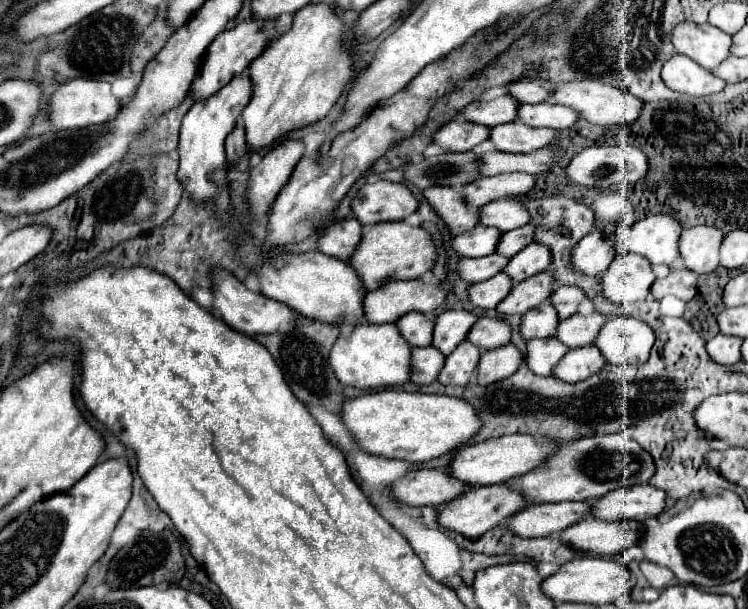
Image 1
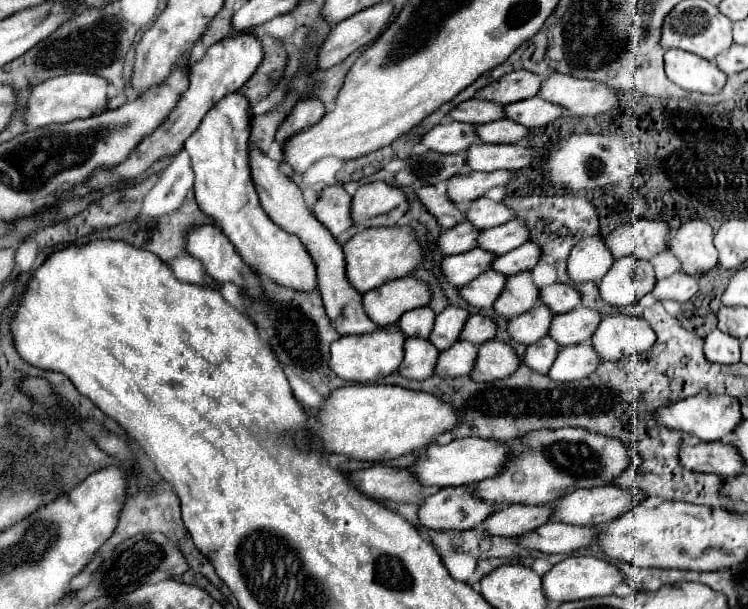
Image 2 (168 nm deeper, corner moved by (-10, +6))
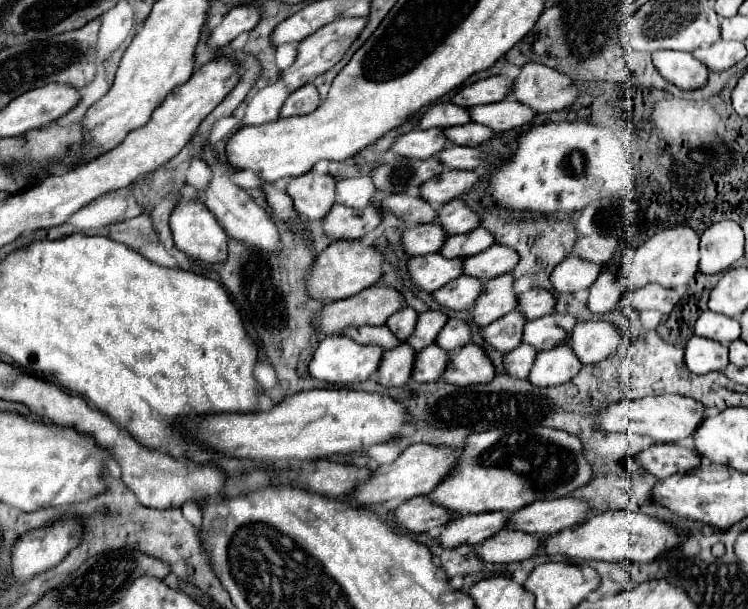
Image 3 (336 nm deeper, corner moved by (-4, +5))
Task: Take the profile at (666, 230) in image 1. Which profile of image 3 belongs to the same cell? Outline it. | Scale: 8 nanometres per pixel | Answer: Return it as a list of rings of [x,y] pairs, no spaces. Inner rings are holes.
[[[590,235],[590,237],[580,237],[574,247],[572,253],[578,255],[580,259],[592,261],[592,263],[606,263],[612,259],[614,251],[616,251],[618,241],[614,237],[602,237],[602,235]]]

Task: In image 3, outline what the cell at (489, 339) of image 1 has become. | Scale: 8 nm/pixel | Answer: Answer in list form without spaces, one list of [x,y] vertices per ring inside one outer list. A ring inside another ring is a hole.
[[[448,319],[448,323],[442,327],[442,331],[436,337],[436,345],[448,353],[460,349],[468,341],[470,341],[470,329],[460,319]]]

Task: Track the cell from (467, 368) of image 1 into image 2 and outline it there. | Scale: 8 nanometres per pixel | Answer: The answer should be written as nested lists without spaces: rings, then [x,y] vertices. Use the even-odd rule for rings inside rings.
[[[458,340],[452,348],[440,352],[440,360],[436,364],[436,374],[440,378],[456,378],[468,376],[474,370],[478,358],[478,348],[472,342]]]

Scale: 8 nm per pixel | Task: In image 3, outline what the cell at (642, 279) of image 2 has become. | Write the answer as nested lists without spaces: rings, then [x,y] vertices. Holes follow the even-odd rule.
[[[602,271],[598,279],[590,285],[588,295],[588,309],[596,315],[612,311],[622,297],[622,289],[616,283],[616,275],[612,271]]]

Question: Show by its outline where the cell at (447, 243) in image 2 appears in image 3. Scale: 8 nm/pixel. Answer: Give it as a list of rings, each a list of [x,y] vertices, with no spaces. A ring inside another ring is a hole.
[[[424,223],[424,225],[414,225],[402,231],[400,243],[404,251],[414,257],[414,255],[428,255],[434,253],[442,247],[446,233],[442,233],[438,223]]]

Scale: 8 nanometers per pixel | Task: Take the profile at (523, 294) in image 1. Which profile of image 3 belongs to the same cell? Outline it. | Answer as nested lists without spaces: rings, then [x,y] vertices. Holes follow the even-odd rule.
[[[510,273],[498,275],[484,283],[482,293],[478,295],[474,307],[472,307],[472,321],[480,327],[490,325],[492,321],[500,319],[502,315],[516,309],[516,293],[512,289],[514,279]]]

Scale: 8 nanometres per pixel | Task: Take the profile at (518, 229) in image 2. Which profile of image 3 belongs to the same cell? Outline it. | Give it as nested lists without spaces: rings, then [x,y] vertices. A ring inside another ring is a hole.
[[[476,227],[470,233],[446,237],[446,241],[438,253],[448,259],[470,257],[470,255],[476,255],[476,253],[488,249],[492,243],[494,243],[494,237],[490,237],[490,233],[486,233],[486,229]]]

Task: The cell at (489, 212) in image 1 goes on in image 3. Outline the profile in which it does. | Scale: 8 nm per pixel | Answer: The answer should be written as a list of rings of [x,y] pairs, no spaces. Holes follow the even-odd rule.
[[[452,199],[446,205],[438,207],[436,223],[446,231],[446,235],[458,235],[478,227],[478,217],[464,205],[464,201]]]

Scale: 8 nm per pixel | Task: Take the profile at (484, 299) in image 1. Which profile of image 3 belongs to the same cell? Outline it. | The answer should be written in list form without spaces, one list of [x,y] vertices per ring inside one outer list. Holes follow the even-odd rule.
[[[462,275],[462,277],[456,277],[454,281],[446,283],[442,289],[434,291],[432,297],[442,307],[448,307],[454,311],[466,311],[478,299],[478,289],[482,289],[482,283],[478,279]]]

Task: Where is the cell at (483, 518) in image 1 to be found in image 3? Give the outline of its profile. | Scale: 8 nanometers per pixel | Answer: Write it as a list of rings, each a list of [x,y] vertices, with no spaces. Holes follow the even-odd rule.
[[[426,497],[408,499],[394,509],[394,521],[412,533],[436,531],[438,527],[446,525],[452,517],[454,513],[432,505],[430,501],[426,501]]]

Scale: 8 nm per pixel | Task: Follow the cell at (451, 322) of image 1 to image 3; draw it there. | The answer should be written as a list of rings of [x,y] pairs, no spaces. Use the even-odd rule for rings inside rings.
[[[424,311],[418,315],[418,321],[416,321],[416,329],[414,333],[406,339],[406,343],[414,349],[414,351],[420,351],[424,347],[428,347],[430,343],[436,341],[442,325],[448,321],[448,317],[440,311]]]

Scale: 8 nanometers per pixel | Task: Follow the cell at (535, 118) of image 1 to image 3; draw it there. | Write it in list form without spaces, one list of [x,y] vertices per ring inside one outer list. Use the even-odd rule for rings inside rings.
[[[504,99],[500,103],[490,103],[490,105],[476,105],[470,107],[468,113],[474,123],[486,125],[496,133],[522,127],[534,117],[534,111],[530,111],[530,107],[512,99]]]

